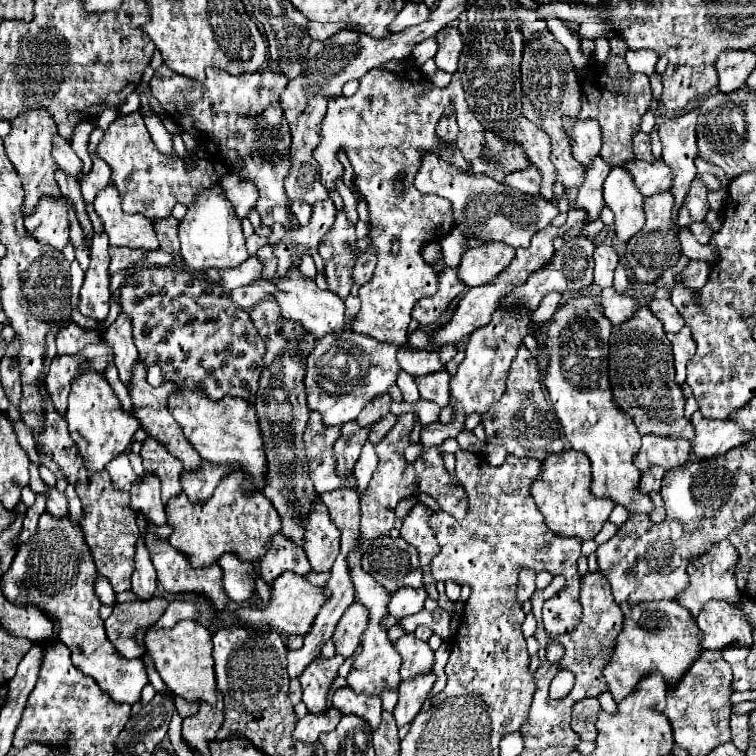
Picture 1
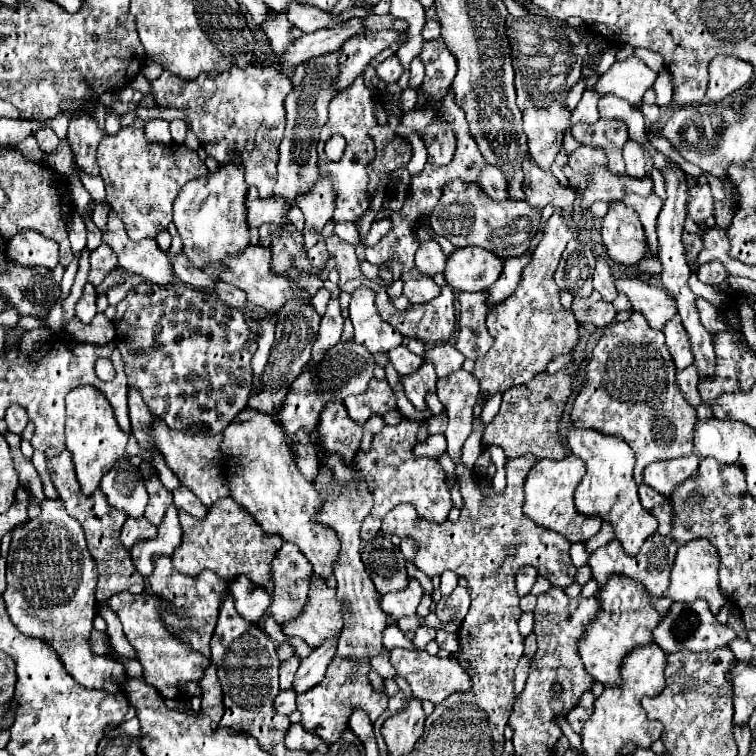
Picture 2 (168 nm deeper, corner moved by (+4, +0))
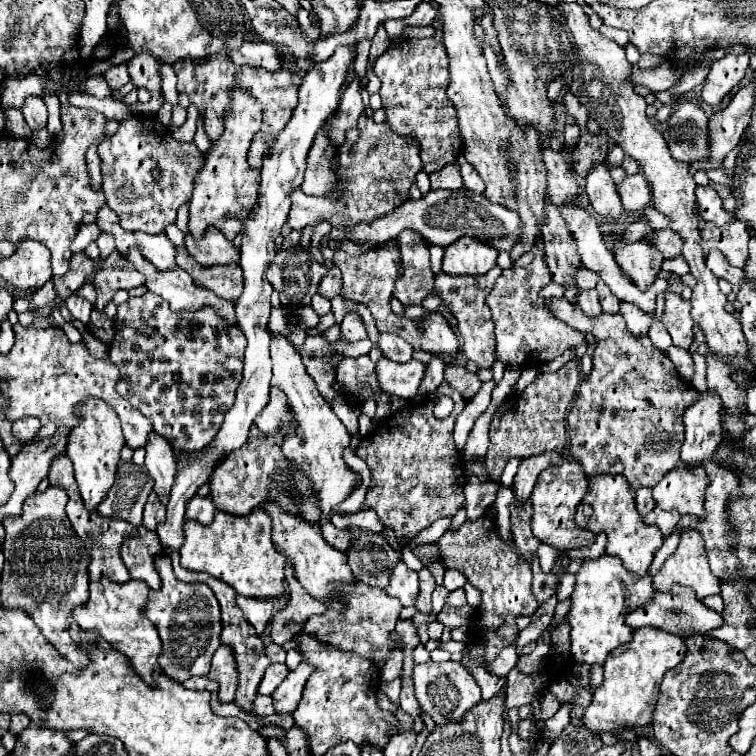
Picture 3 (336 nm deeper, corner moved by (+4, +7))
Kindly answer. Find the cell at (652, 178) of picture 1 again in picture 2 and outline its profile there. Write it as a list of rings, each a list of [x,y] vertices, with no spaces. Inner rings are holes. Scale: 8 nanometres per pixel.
[[[567,165],[563,167],[563,173],[567,177],[569,187],[583,193],[581,209],[591,207],[595,201],[621,201],[621,197],[629,193],[637,193],[637,195],[653,193],[653,181],[649,177],[641,181],[633,181],[631,177],[611,175],[609,169],[595,169],[593,177],[585,179],[583,175],[575,175],[575,171],[569,169]]]

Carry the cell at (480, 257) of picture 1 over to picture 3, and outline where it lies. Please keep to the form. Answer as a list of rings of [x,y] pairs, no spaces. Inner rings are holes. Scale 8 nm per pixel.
[[[461,236],[445,248],[443,272],[453,276],[479,276],[495,268],[499,252],[479,238]]]

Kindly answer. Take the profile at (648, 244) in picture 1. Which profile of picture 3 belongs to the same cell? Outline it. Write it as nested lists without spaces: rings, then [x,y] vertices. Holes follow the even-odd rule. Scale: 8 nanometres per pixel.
[[[643,174],[625,176],[625,180],[619,186],[619,196],[625,210],[629,212],[641,212],[645,206],[651,204],[651,190]]]

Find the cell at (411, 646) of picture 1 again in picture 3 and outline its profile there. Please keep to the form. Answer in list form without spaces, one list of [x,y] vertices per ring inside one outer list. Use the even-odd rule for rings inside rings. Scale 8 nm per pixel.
[[[427,660],[423,664],[413,666],[413,684],[415,698],[421,704],[423,712],[427,712],[437,724],[445,724],[451,720],[461,720],[461,716],[481,700],[481,690],[469,670],[461,662],[433,662]]]

